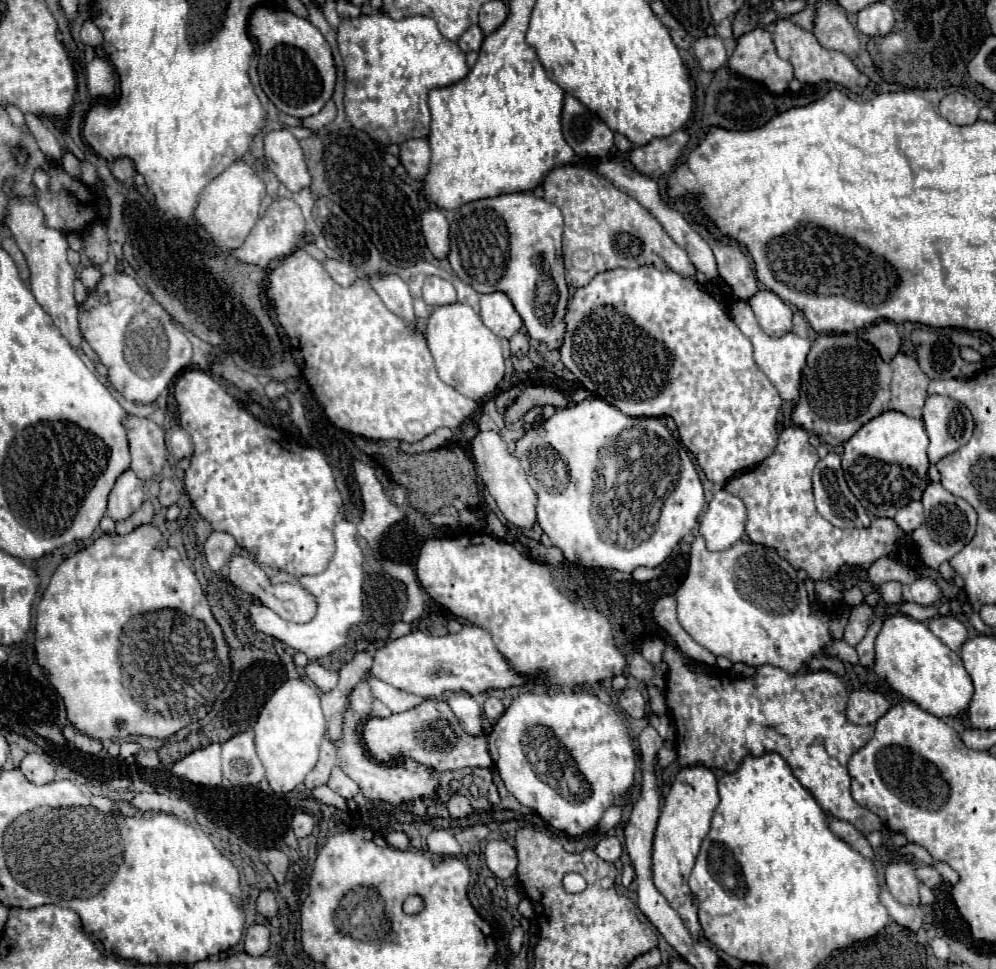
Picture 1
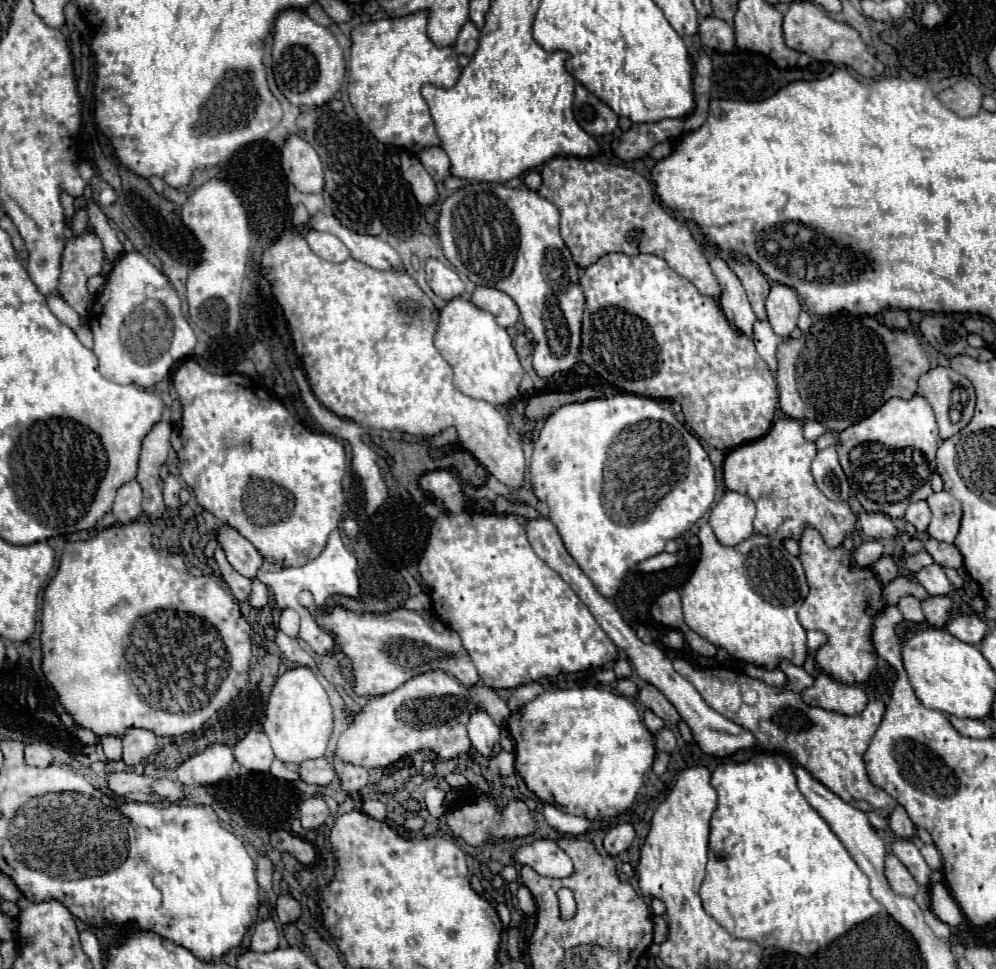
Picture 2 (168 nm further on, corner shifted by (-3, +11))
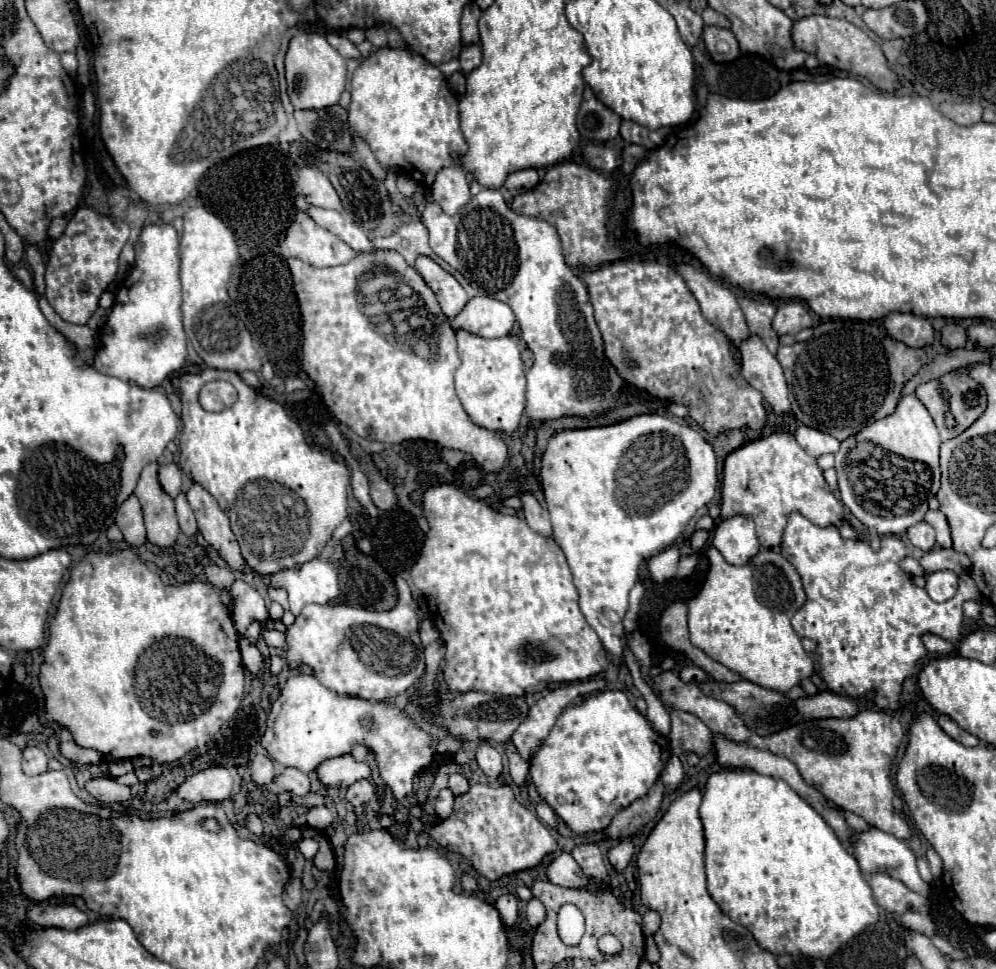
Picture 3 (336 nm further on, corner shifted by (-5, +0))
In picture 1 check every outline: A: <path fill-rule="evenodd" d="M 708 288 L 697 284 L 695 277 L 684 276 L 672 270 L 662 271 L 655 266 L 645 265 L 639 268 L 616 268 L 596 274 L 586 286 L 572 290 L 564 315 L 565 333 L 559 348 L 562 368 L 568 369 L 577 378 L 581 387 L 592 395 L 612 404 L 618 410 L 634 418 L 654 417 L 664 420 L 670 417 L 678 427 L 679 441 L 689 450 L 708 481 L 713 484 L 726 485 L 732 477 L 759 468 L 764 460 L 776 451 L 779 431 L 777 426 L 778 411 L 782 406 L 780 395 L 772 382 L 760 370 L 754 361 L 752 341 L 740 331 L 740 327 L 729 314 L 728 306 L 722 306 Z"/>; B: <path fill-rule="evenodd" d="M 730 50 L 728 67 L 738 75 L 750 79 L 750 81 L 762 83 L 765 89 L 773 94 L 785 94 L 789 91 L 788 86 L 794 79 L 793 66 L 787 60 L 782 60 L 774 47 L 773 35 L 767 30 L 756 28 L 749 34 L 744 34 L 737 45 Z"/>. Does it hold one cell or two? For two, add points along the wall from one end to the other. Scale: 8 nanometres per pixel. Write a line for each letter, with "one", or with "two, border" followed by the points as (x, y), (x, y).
A: one
B: one

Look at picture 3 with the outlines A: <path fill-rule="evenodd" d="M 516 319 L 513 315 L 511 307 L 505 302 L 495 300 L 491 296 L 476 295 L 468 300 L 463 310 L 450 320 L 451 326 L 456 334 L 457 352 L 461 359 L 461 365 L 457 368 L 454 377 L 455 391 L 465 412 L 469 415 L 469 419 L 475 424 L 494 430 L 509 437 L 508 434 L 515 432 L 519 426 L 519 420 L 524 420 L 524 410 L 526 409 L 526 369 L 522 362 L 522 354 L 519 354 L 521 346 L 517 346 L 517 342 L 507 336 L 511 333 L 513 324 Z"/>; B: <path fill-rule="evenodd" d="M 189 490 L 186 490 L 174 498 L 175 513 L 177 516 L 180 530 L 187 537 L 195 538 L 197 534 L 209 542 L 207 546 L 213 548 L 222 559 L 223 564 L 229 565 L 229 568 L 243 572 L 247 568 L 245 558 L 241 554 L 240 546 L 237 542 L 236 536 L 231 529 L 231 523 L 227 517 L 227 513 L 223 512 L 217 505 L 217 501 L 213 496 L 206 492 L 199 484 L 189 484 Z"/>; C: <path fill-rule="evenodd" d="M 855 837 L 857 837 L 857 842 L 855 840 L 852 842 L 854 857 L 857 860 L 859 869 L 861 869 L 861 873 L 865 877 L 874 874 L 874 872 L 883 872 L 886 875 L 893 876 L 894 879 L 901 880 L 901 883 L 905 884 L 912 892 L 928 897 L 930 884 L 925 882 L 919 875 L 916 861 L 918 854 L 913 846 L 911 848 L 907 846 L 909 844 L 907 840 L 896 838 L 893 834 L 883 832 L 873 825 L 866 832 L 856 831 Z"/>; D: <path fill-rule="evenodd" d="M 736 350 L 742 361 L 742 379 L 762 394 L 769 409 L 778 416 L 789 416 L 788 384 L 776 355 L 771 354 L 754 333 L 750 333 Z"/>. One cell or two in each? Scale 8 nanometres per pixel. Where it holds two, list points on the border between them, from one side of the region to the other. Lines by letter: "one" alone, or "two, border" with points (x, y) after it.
A: two, border (454, 330), (458, 328), (466, 329), (482, 337), (506, 336)
B: two, border (185, 491), (185, 499), (194, 514), (198, 533)
C: one
D: one

